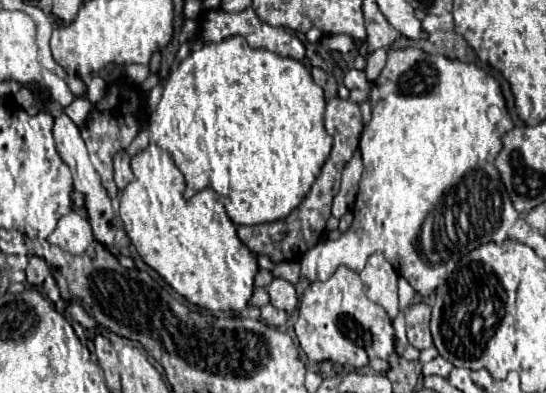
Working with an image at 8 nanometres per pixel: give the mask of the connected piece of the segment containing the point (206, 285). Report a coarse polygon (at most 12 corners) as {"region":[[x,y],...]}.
{"region":[[150,143],[120,219],[188,303],[244,311],[258,257]]}

